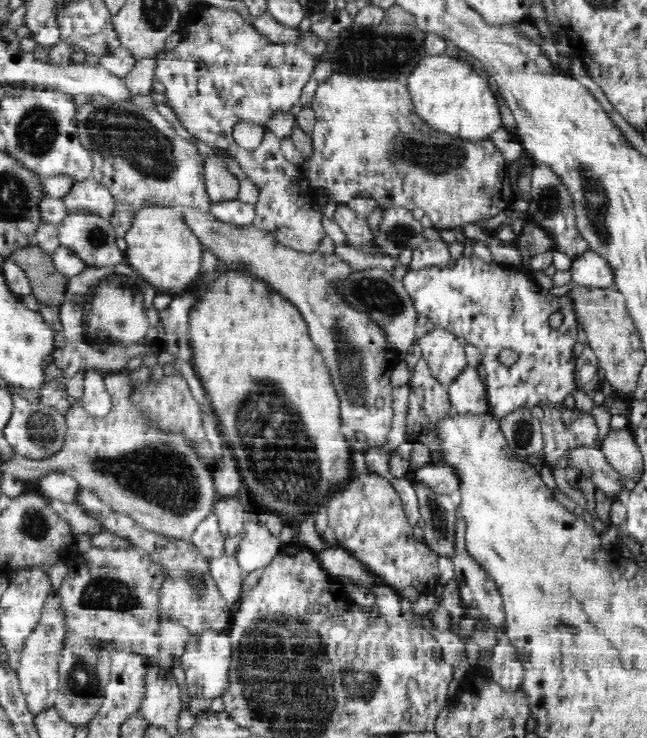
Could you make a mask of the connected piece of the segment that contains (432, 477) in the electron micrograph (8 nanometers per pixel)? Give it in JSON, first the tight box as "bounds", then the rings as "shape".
{"bounds":[412,465,458,498],"shape":[[[424,465],[414,471],[412,481],[415,486],[420,485],[434,495],[446,495],[449,498],[455,497],[458,490],[458,479],[448,465]]]}

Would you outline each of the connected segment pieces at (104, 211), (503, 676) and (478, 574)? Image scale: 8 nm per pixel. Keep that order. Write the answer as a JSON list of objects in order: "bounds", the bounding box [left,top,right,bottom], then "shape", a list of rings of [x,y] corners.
[{"bounds":[63,179,117,224],"shape":[[[93,179],[80,182],[74,186],[74,191],[63,200],[69,214],[86,213],[102,218],[111,224],[117,206],[113,194],[106,186]]]},{"bounds":[487,642,524,692],"shape":[[[498,642],[487,658],[492,680],[506,692],[522,691],[524,666],[518,661],[516,648],[510,642]]]},{"bounds":[455,520,506,632],"shape":[[[460,520],[457,530],[457,555],[455,558],[455,579],[460,594],[467,606],[479,608],[482,617],[490,621],[496,632],[506,632],[506,611],[502,595],[494,581],[478,567],[464,549],[464,524]]]}]

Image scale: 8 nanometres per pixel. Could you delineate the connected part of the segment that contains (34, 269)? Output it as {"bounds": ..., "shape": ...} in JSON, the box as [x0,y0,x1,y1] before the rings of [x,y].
{"bounds":[10,244,68,312],"shape":[[[36,244],[22,251],[16,251],[10,260],[18,263],[32,280],[34,296],[39,304],[56,306],[60,312],[65,304],[64,296],[67,294],[68,280],[65,279],[64,285],[57,283],[60,281],[60,274],[55,268],[52,256],[48,256]]]}

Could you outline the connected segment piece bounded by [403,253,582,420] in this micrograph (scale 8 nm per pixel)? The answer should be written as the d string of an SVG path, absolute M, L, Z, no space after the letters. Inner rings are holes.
M466 254L465 256L459 258L454 266L446 266L444 268L430 267L425 268L419 271L410 271L408 270L405 274L405 279L403 280L403 285L407 290L408 295L410 295L410 300L415 306L417 312L422 312L426 314L427 318L433 322L434 325L439 326L440 328L445 328L446 330L453 332L457 337L465 338L468 344L476 346L480 350L482 355L481 364L486 368L486 380L485 390L487 393L487 402L489 403L489 413L492 414L498 420L506 420L510 414L514 412L522 412L522 410L528 410L531 412L533 408L539 406L540 408L546 410L562 410L566 409L564 403L566 403L566 398L570 398L574 392L582 391L580 387L580 382L578 382L577 374L577 356L578 354L574 353L574 345L577 343L577 310L576 303L574 302L573 296L570 294L564 296L555 296L550 291L543 289L532 277L531 274L524 273L522 267L506 266L502 265L494 260L490 262L485 262L484 260L475 257L473 254ZM554 312L560 312L562 314L562 324L558 328L552 326L550 322L550 316ZM508 348L514 350L518 354L518 360L510 368L504 367L498 361L498 353L503 349Z

